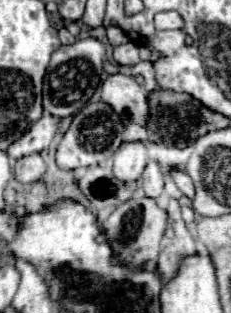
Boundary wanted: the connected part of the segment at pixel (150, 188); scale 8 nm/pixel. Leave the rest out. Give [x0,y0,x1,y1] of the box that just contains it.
[142,163,164,199]

